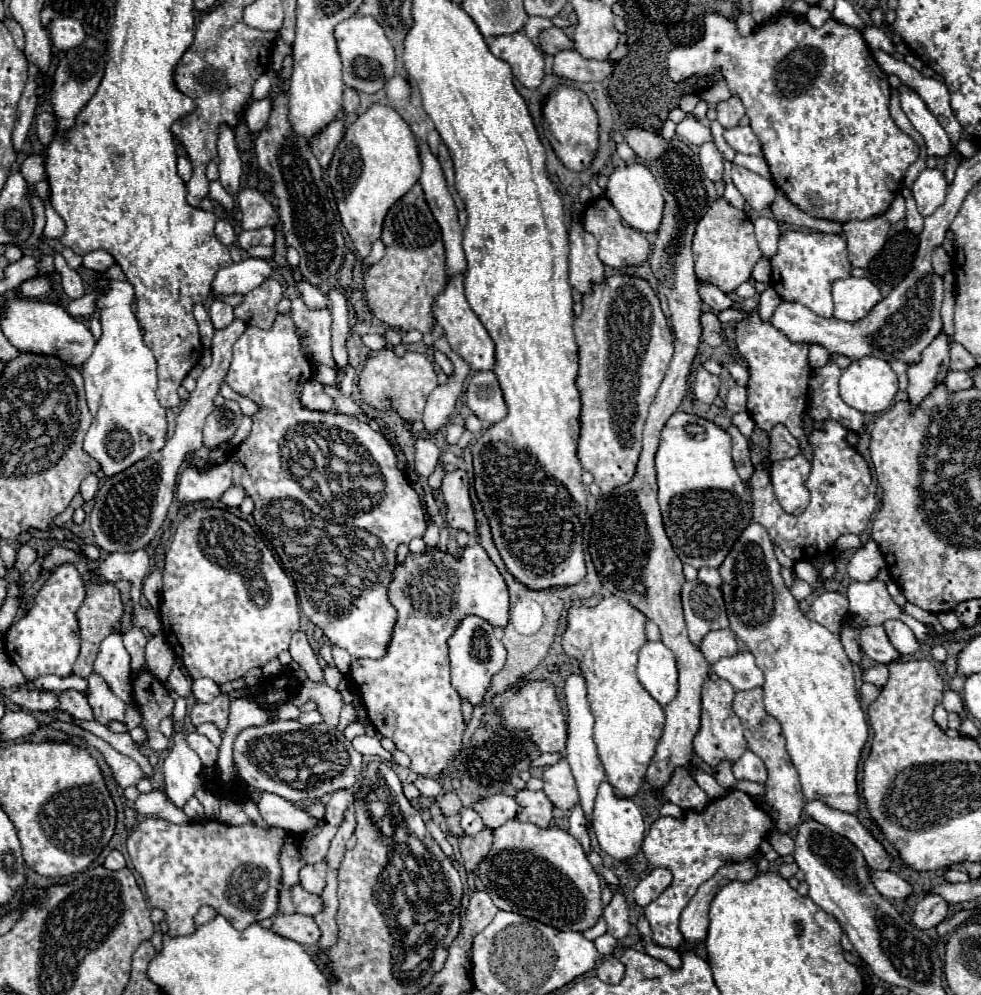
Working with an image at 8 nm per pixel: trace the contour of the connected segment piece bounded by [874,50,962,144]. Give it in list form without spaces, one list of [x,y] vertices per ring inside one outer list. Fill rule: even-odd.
[[[874,50],[874,58],[884,68],[886,74],[896,74],[902,80],[902,84],[906,84],[918,92],[918,96],[926,102],[928,110],[938,118],[942,128],[948,132],[952,144],[956,144],[962,136],[962,126],[950,108],[950,94],[948,94],[946,84],[940,80],[934,80],[934,78],[924,78],[918,70],[910,68],[906,62],[894,60],[886,52]]]

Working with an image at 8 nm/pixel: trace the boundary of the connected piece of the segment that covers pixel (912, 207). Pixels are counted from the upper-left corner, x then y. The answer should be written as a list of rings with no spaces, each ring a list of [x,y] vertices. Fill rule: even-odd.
[[[902,190],[902,196],[906,198],[906,228],[914,234],[920,234],[922,232],[922,226],[924,226],[924,218],[918,214],[916,210],[916,204],[912,200],[912,192],[910,190]]]

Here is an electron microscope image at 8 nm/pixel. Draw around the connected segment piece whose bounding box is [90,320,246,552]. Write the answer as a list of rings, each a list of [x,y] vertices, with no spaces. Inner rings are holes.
[[[234,320],[230,326],[224,330],[214,332],[212,340],[212,364],[204,368],[202,376],[198,378],[196,390],[190,394],[186,406],[176,418],[176,432],[172,438],[168,438],[166,446],[158,452],[152,452],[150,456],[142,458],[134,466],[126,468],[124,472],[106,478],[96,496],[94,496],[94,508],[90,514],[90,524],[92,532],[96,538],[96,544],[104,552],[132,552],[138,548],[146,548],[150,540],[156,536],[158,528],[162,526],[168,508],[174,500],[174,490],[176,490],[176,478],[180,466],[184,466],[186,458],[194,454],[196,450],[202,448],[202,426],[206,416],[214,408],[214,398],[218,394],[218,388],[228,372],[230,360],[232,360],[232,344],[240,338],[244,332],[246,324],[242,320]]]

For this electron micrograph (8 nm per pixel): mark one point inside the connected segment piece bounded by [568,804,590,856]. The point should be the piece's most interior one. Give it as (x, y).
(578, 829)

